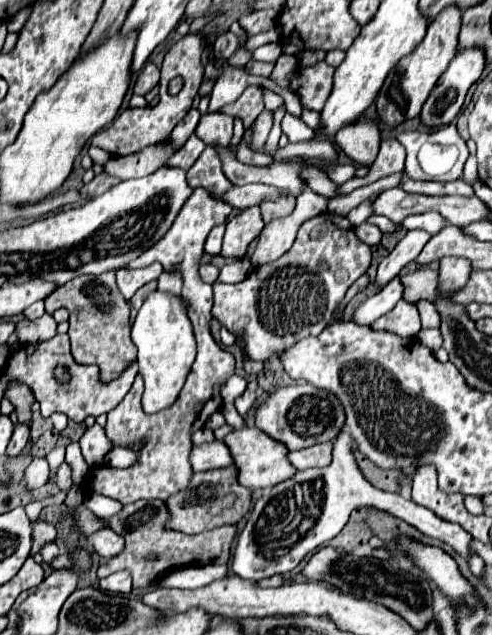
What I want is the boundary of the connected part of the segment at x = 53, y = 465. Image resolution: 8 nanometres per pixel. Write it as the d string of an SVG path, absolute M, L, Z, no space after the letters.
M56 447L56 449L46 457L46 461L48 461L50 471L52 471L52 479L50 479L50 481L54 481L58 467L64 463L64 447Z

